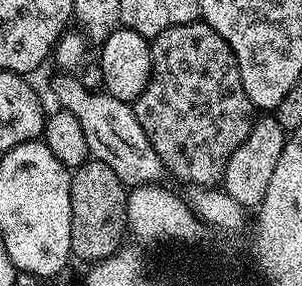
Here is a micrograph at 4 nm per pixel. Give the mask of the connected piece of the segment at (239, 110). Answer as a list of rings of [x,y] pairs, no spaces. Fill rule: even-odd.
[[[199,19],[168,27],[150,41],[150,78],[144,91],[133,101],[134,114],[148,135],[148,143],[160,155],[160,163],[167,174],[190,181],[194,185],[214,187],[221,182],[226,161],[248,139],[256,120],[254,104],[244,95],[244,83],[240,83],[240,67],[228,47],[228,43],[211,25]]]

